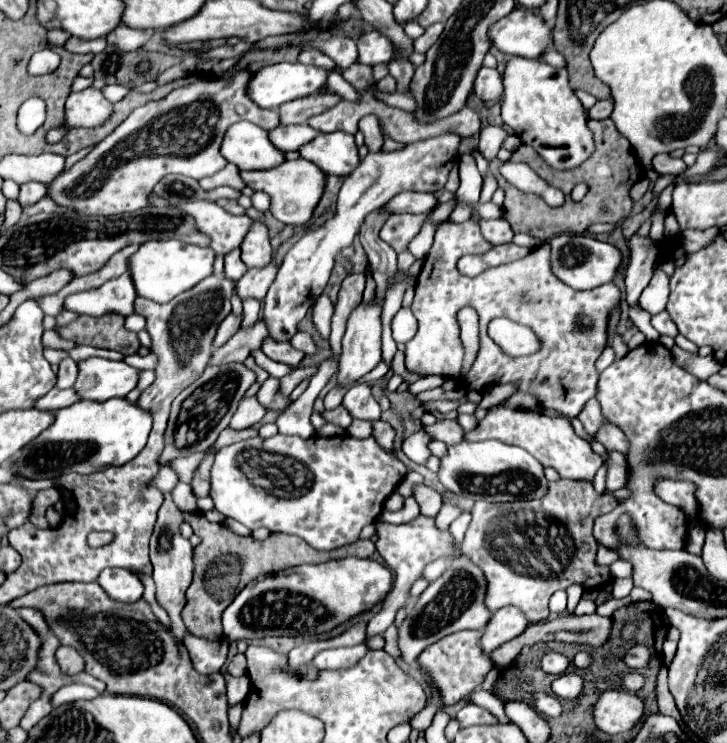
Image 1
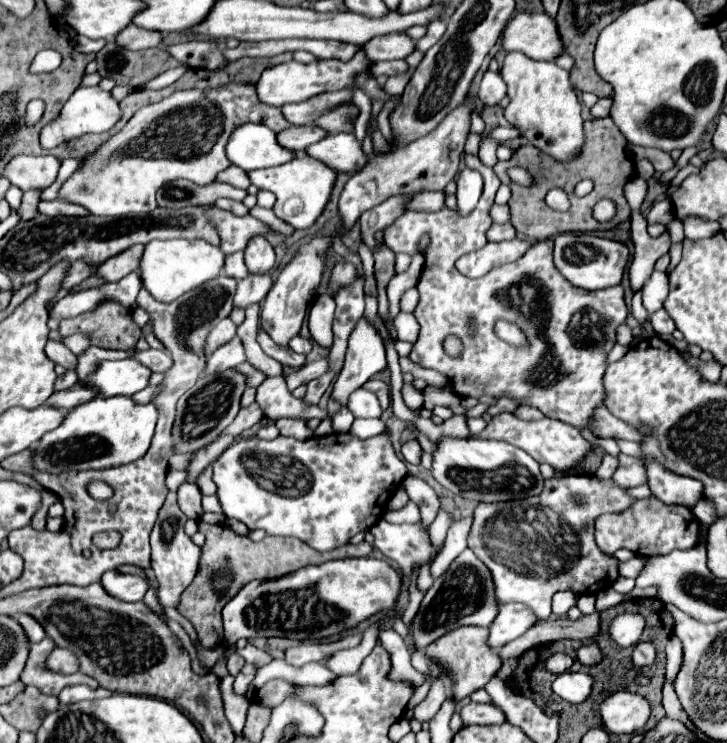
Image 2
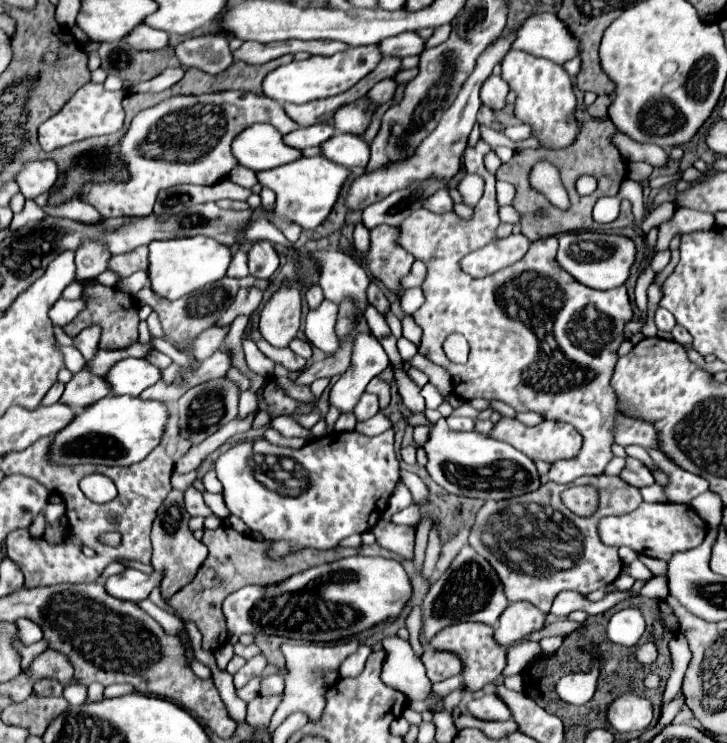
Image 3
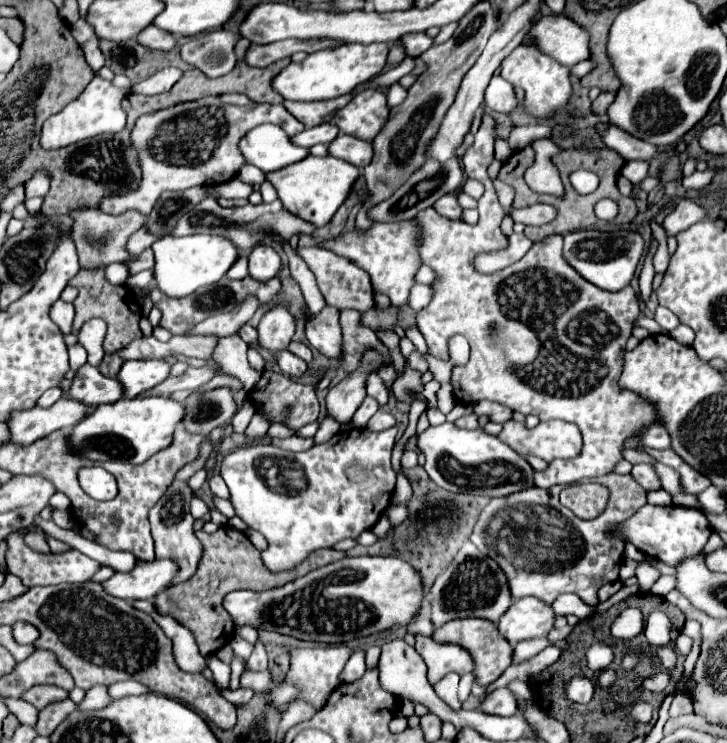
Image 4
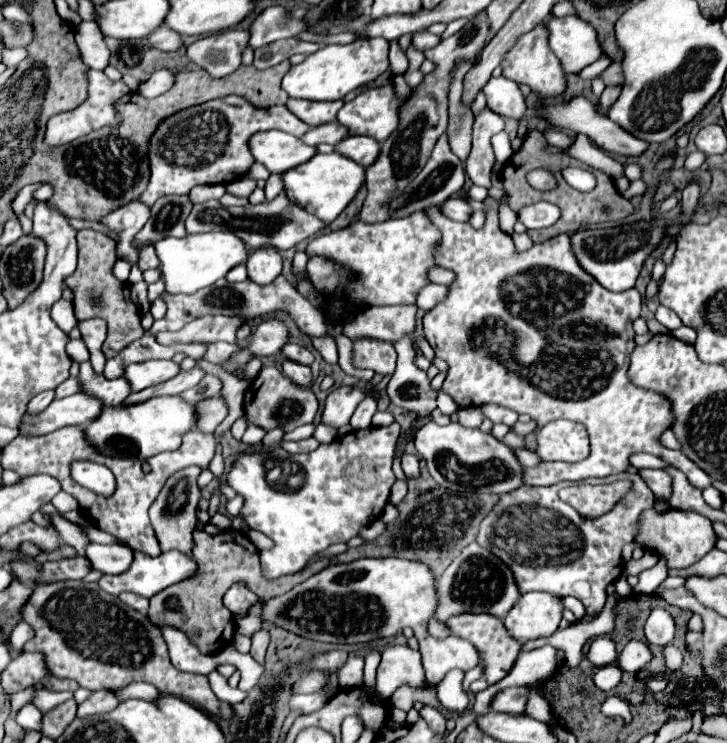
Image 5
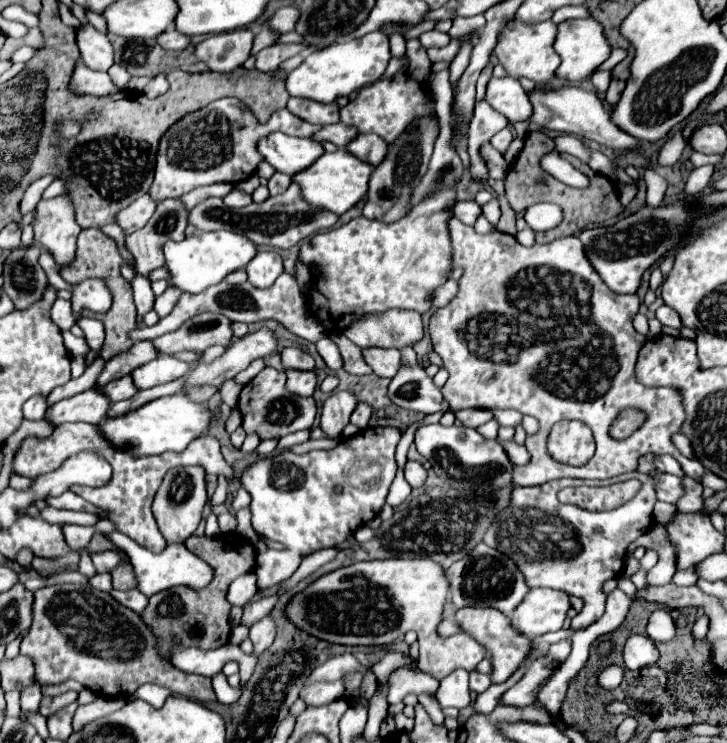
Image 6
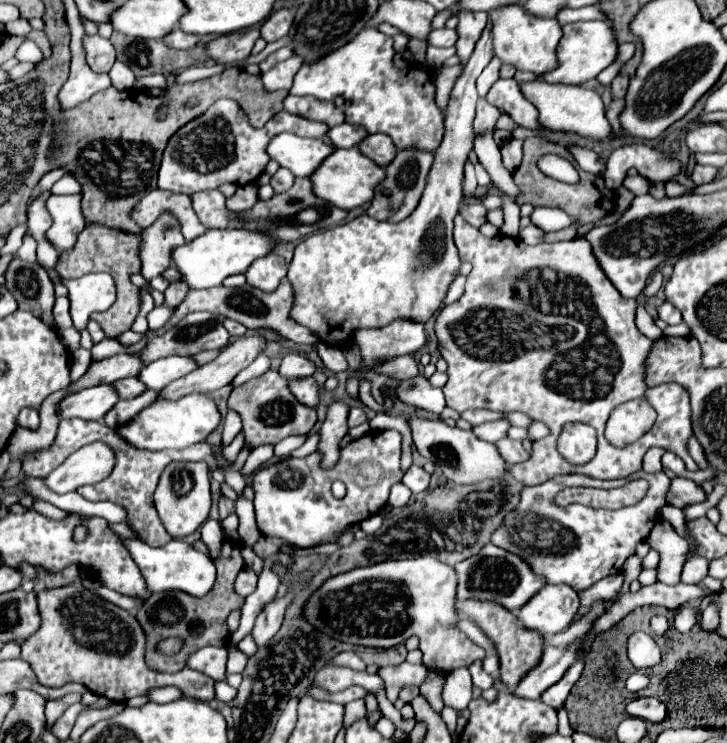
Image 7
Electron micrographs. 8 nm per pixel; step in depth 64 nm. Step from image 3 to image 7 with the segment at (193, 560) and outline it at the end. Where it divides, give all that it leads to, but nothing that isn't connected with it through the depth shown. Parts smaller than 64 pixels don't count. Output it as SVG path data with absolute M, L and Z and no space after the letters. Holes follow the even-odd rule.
M172 462L160 476L158 488L154 492L154 506L162 526L172 538L186 538L192 534L208 518L212 506L208 466L200 462Z

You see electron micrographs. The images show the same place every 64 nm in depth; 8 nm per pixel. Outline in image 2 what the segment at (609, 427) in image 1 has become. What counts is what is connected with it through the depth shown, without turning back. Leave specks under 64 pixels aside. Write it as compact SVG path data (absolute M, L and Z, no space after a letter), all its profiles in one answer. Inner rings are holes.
M616 440L616 444L620 446L620 452L624 454L630 454L630 456L636 456L636 458L642 458L642 450L636 442L630 442L630 440Z

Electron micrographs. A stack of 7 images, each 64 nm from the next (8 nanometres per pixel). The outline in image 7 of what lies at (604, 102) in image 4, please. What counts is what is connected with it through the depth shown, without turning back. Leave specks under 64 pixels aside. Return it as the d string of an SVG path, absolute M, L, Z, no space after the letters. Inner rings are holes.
M616 76L612 80L612 98L624 98L626 94L626 88L628 88L628 76Z

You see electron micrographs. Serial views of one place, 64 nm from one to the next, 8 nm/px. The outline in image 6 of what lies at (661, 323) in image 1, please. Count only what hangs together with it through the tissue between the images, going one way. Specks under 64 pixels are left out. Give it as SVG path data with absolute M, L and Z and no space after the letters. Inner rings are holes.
M660 306L656 310L656 318L662 322L662 326L670 326L670 328L682 328L680 316L676 314L676 310L672 310L670 306Z

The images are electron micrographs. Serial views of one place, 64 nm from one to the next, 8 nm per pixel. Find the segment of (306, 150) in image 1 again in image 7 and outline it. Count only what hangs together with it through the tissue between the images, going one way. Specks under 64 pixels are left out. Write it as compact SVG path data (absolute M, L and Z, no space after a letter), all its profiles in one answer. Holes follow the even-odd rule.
M370 134L370 136L366 136L358 144L358 150L364 156L368 156L370 160L374 160L376 164L380 164L380 166L386 166L392 160L392 156L396 154L396 146L384 134Z

